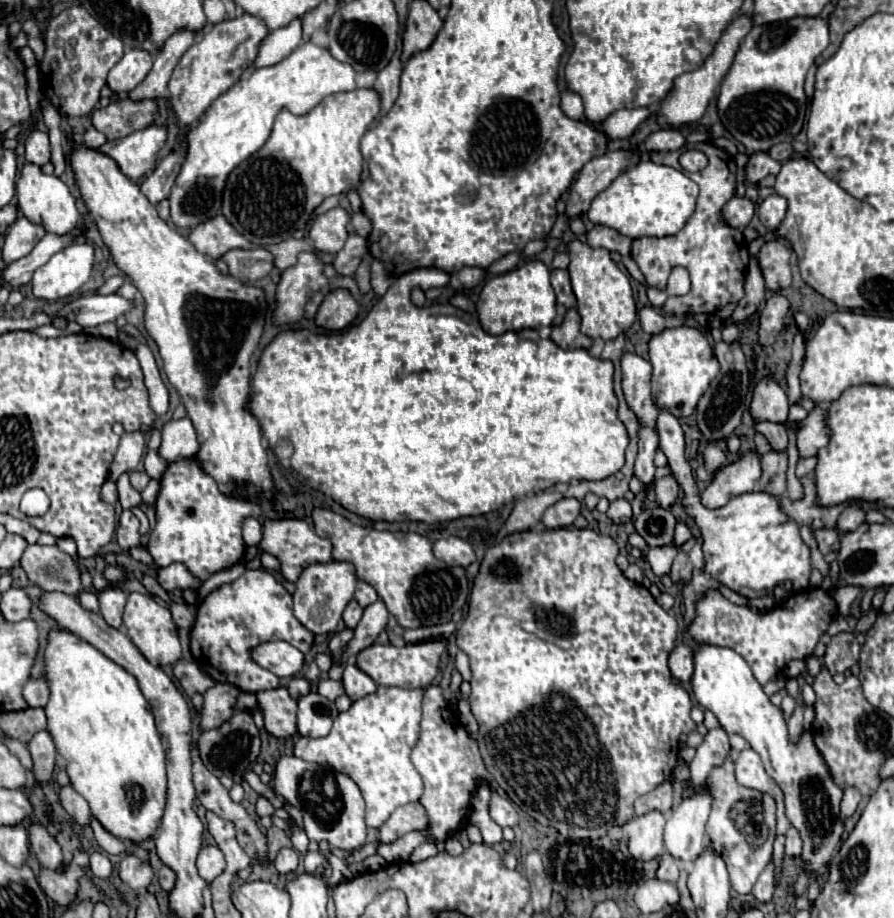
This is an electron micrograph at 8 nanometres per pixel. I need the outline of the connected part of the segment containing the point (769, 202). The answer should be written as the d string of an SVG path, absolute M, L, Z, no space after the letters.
M773 194L769 198L765 198L761 204L759 204L759 210L757 210L757 216L761 220L761 224L767 228L767 230L775 230L783 218L787 214L787 202L785 198Z

